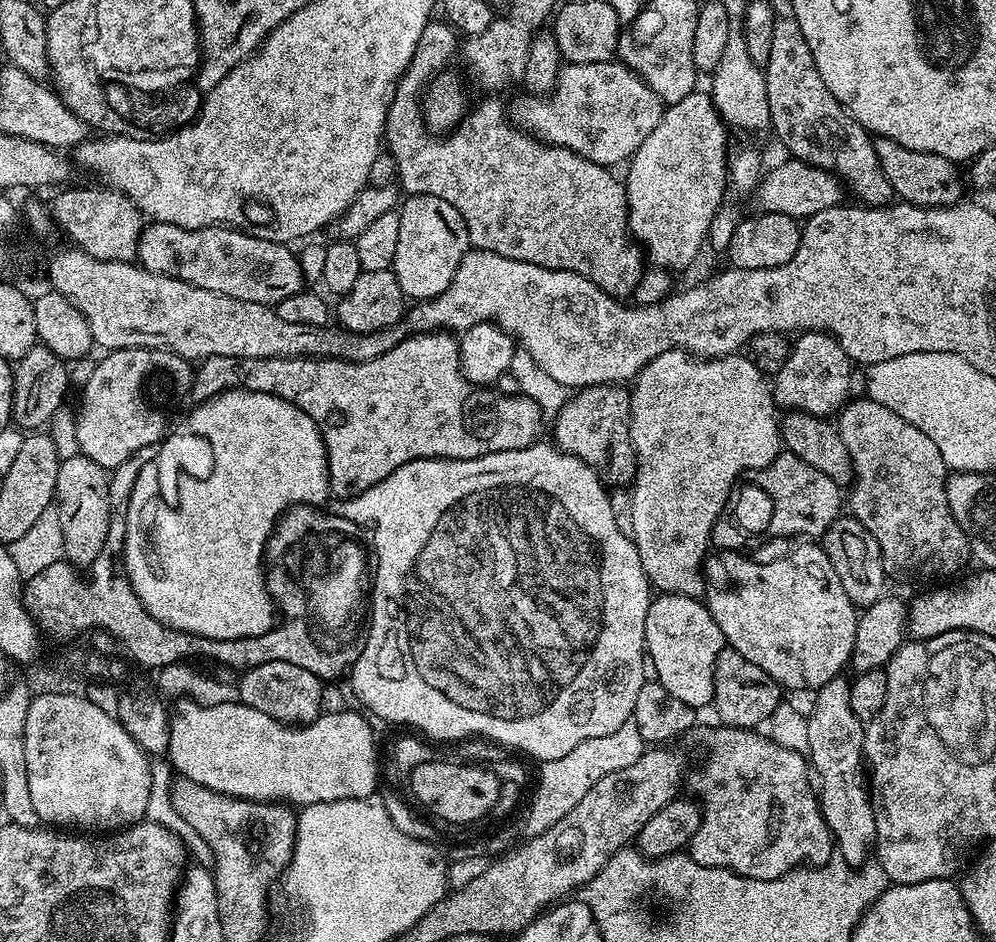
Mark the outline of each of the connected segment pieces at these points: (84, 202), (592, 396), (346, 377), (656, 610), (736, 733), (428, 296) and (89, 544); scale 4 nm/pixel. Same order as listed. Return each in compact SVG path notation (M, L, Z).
M65 187L50 203L50 215L58 228L69 236L71 243L99 260L136 260L142 231L142 213L136 203L115 187Z
M595 384L592 388L581 388L575 394L569 395L568 401L560 407L554 417L556 425L552 428L551 439L557 448L566 454L577 456L591 468L605 470L616 484L631 485L637 465L634 463L634 453L630 447L630 392L627 387L614 384Z
M441 330L438 332L418 332L405 335L400 343L390 349L386 354L382 354L373 360L334 360L331 358L305 358L303 356L283 356L277 360L254 360L248 364L252 368L268 368L268 392L281 396L284 400L289 400L294 406L298 406L320 428L320 433L324 439L324 445L328 451L328 478L330 481L330 492L333 497L345 496L351 498L357 496L359 492L370 490L382 478L394 474L400 464L409 464L416 459L421 460L448 460L451 458L467 458L469 456L485 456L500 452L503 448L513 448L522 450L531 444L537 443L541 439L540 427L546 423L545 417L540 411L540 407L528 396L516 394L516 397L503 396L496 390L482 390L481 385L472 384L462 374L460 369L460 342L451 331Z
M673 592L657 595L648 605L644 647L651 671L656 671L655 679L674 698L697 710L703 709L703 704L711 705L714 662L718 662L718 654L726 645L722 630L718 630L718 622L714 622L703 599Z
M716 726L716 729L708 736L708 761L704 764L704 773L696 780L697 797L704 796L702 799L702 819L700 828L692 835L686 849L687 855L692 857L694 862L698 862L702 866L710 866L711 868L729 868L732 872L737 872L740 876L746 878L754 878L755 880L779 880L787 872L791 872L801 865L819 866L828 863L834 856L834 841L832 832L826 826L824 816L820 813L820 801L817 793L814 791L814 784L808 781L808 772L810 776L810 764L806 759L803 751L795 752L792 748L787 748L784 744L775 744L772 740L767 740L761 733L756 730L746 728L725 728Z
M408 196L405 201L398 208L398 250L390 271L398 278L398 286L402 286L409 301L432 300L454 282L462 258L470 251L466 222L442 198Z
M81 456L61 460L56 481L56 505L62 527L64 558L78 570L91 569L108 536L110 520L109 473Z

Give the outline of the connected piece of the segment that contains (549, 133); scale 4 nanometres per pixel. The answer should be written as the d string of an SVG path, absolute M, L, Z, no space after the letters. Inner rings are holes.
M590 62L589 64L565 63L556 79L556 87L543 96L519 94L510 104L510 119L517 128L543 140L557 148L568 148L580 156L585 156L590 162L605 166L623 165L632 159L633 154L650 138L650 130L658 126L665 105L660 96L636 72L631 72L627 66L619 62Z

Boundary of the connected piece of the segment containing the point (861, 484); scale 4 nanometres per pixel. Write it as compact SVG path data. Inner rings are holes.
M867 398L854 400L845 403L838 413L838 419L840 419L840 422L838 421L838 429L841 440L846 444L846 448L850 452L855 472L855 479L850 485L850 492L852 492L851 515L855 516L858 522L862 522L862 526L866 526L866 530L870 530L870 534L874 534L882 554L884 571L889 577L897 576L900 580L936 580L939 576L954 575L967 560L970 560L970 549L966 534L962 530L962 526L958 526L958 522L952 517L952 511L948 505L948 478L950 470L942 462L942 454L938 450L938 446L934 446L931 438L926 438L926 434L922 434L922 430L918 430L918 426L910 426L910 422L906 422L906 418L886 410L886 406L882 406L878 402Z

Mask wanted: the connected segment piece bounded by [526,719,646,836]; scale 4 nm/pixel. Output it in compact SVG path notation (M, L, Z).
M632 719L622 722L614 734L606 734L606 738L590 738L584 740L570 754L562 754L557 760L545 760L539 765L540 781L536 784L536 797L532 800L532 809L528 812L528 836L537 836L546 831L554 822L566 818L574 806L598 782L598 778L606 778L616 768L634 766L638 758L646 750L642 734L638 734L638 726Z

